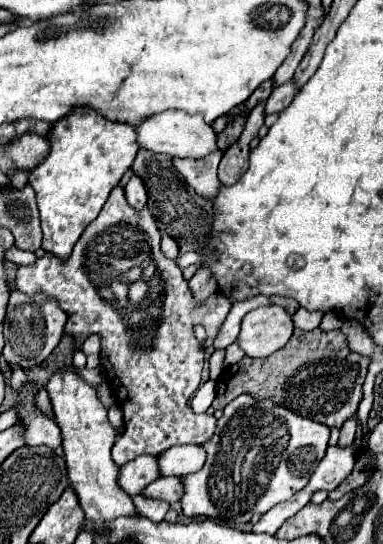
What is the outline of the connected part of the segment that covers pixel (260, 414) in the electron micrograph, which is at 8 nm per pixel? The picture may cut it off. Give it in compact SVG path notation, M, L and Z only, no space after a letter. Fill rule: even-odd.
M248 394L238 396L226 408L222 418L218 420L216 432L210 442L204 444L208 458L200 472L192 476L184 476L184 496L182 496L182 512L192 516L208 516L218 518L230 526L246 524L254 514L266 514L272 506L292 498L298 490L306 486L314 468L322 460L328 448L330 428L326 424L318 424L310 418L302 418L270 400L252 400Z

